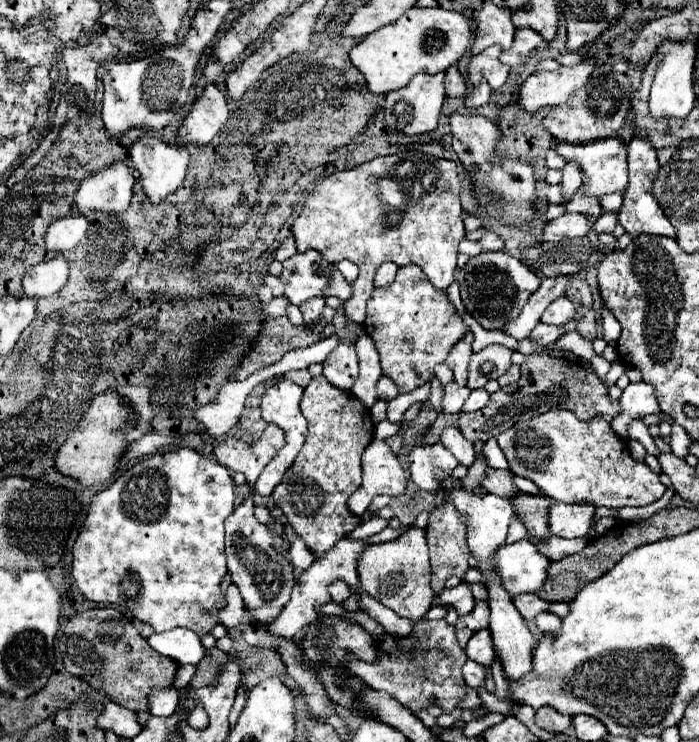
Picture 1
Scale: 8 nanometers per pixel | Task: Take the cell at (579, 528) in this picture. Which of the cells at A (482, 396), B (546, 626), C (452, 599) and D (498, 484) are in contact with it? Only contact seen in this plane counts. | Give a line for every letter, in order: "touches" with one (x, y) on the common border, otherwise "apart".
A: apart
B: apart
C: apart
D: apart

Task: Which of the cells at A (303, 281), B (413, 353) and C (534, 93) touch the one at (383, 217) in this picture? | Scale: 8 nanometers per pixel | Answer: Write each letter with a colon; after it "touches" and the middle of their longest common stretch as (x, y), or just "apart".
A: touches (317, 252)
B: touches (425, 276)
C: apart

